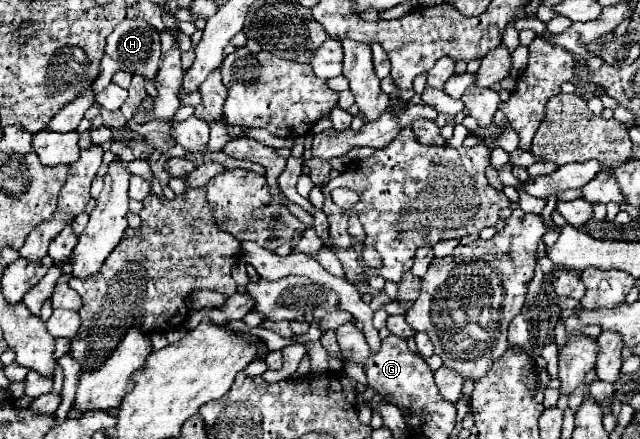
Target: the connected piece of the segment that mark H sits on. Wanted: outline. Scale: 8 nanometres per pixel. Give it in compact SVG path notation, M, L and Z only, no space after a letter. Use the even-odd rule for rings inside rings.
M123 19L107 37L105 55L125 65L125 71L153 81L161 59L159 33L141 19Z

